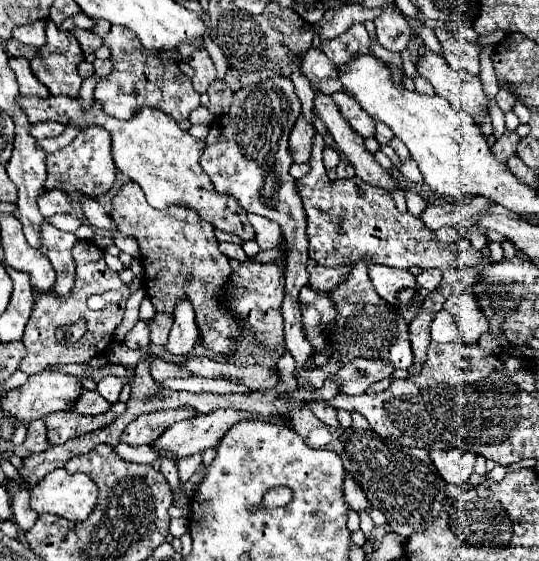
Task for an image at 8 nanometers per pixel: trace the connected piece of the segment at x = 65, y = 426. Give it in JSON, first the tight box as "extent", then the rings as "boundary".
{"extent":[45,401,125,443],"boundary":[[[117,401],[115,405],[111,405],[111,409],[107,413],[101,415],[81,415],[75,411],[59,411],[59,413],[49,413],[49,417],[45,419],[47,423],[47,439],[49,443],[65,443],[67,439],[91,433],[95,429],[105,427],[107,423],[113,423],[121,413],[125,411],[125,403]]]}

